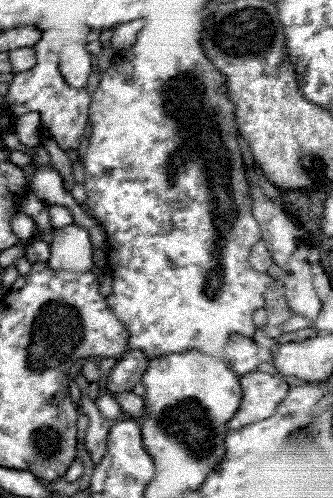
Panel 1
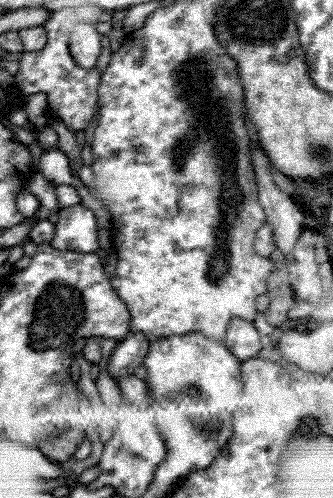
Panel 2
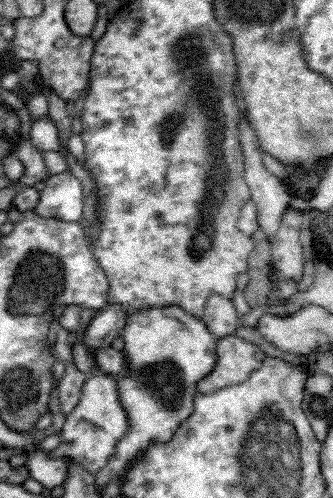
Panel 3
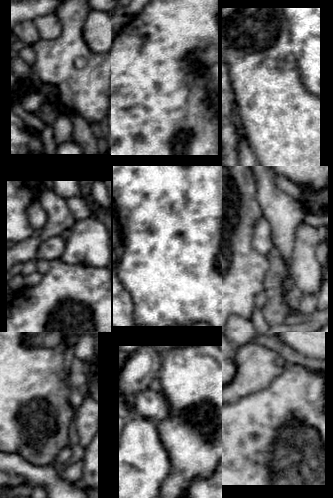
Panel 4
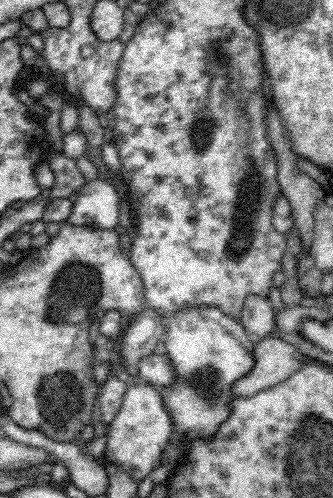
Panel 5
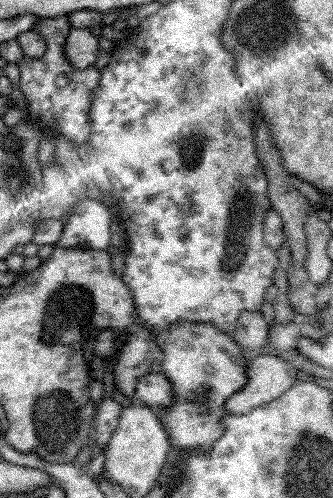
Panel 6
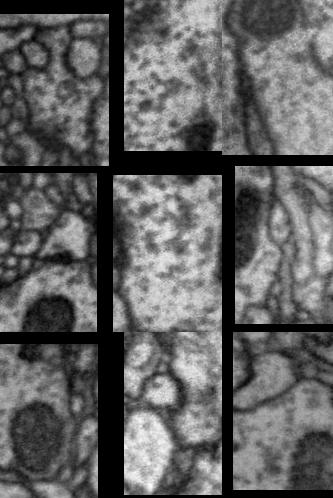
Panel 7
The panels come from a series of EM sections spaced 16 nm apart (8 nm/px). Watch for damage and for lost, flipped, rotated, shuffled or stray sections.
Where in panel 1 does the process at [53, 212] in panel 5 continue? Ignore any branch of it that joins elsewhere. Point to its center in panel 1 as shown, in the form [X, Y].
[39, 252]

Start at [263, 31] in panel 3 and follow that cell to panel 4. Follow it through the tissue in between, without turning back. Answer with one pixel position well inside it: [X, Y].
[301, 143]

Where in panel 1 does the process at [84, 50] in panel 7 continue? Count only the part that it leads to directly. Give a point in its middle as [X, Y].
[76, 66]

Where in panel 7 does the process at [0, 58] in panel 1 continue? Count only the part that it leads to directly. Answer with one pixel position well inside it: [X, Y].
[14, 61]

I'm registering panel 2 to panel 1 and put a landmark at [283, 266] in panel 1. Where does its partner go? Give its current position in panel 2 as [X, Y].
[288, 253]

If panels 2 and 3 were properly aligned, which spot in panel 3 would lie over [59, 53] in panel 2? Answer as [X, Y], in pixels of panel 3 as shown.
[55, 20]

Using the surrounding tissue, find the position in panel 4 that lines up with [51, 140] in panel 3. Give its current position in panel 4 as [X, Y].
[74, 186]

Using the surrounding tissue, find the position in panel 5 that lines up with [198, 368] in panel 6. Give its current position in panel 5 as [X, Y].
[203, 350]

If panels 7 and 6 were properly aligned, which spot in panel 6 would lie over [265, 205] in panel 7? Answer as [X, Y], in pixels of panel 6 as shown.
[259, 209]

